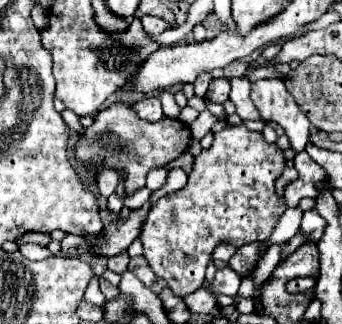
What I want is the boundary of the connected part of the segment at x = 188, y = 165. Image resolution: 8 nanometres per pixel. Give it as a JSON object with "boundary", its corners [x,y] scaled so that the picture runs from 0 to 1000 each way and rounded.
{"boundary":[[[541,466],[535,475],[529,475],[526,485],[488,503],[480,512],[480,519],[485,525],[500,525],[512,515],[526,515],[547,534],[547,540],[553,540],[564,515],[564,500],[567,500],[567,485],[558,475],[553,475],[547,466]]]}

